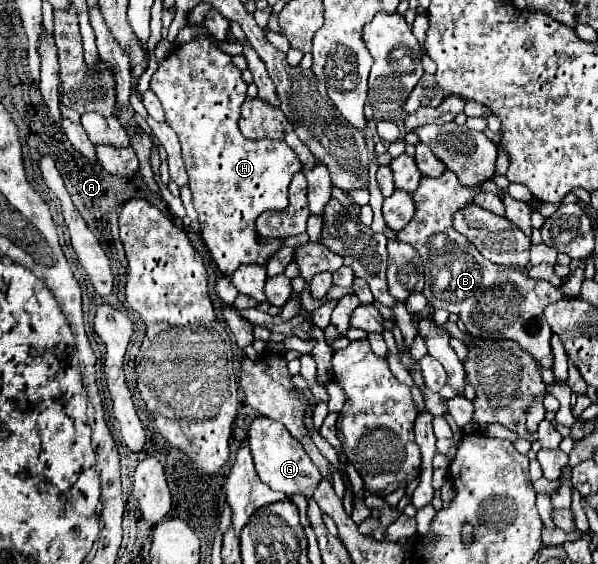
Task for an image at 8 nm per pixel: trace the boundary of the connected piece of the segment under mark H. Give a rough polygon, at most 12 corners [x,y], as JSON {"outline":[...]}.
{"outline":[[202,34],[150,90],[182,144],[200,236],[224,276],[266,266],[300,170],[238,130],[248,86]]}

